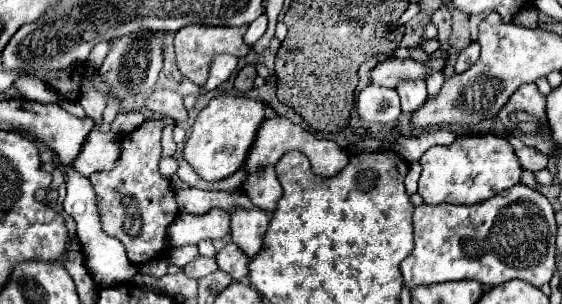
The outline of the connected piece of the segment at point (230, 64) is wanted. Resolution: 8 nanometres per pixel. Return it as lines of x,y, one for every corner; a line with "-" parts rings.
230,54
214,56
212,64
210,64
208,80
204,86
200,86
200,92
210,92
210,90
218,88
224,80
228,80
228,76
236,70
236,66
238,66
238,56
230,56

